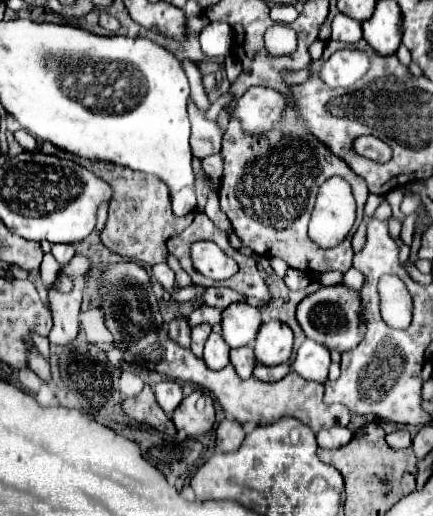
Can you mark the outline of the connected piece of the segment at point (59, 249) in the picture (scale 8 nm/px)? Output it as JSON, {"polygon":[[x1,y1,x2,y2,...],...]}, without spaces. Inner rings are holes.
{"polygon":[[52,244,52,254,60,266,66,266,74,256,74,248,70,244]]}

